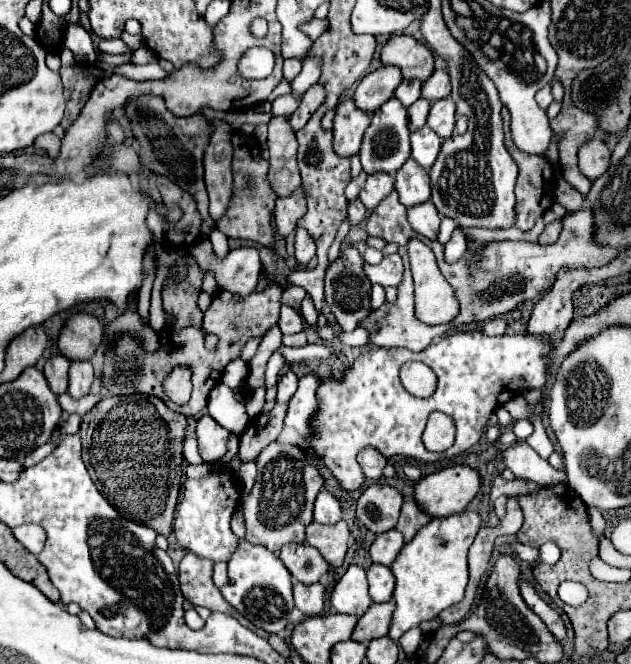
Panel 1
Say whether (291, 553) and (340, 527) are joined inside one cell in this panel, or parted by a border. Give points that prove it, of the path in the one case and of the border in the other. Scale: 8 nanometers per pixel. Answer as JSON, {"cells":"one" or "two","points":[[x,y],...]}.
{"cells":"two","points":[[305,543],[319,550],[332,569]]}

